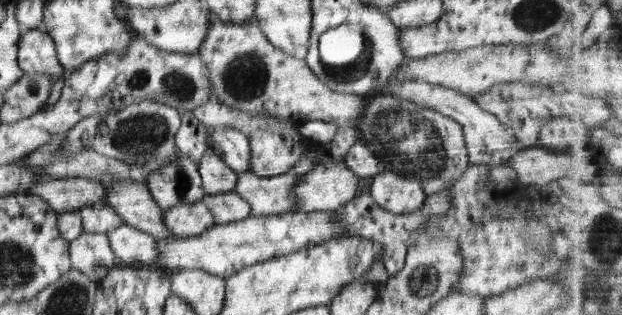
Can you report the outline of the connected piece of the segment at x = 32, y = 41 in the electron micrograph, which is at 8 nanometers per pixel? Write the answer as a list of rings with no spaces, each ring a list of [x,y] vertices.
[[[43,26],[26,32],[22,31],[18,45],[16,63],[18,63],[18,67],[22,68],[22,72],[42,72],[56,81],[52,86],[52,93],[50,93],[46,108],[56,105],[63,89],[64,67],[60,65],[56,57],[52,36],[47,33]]]

